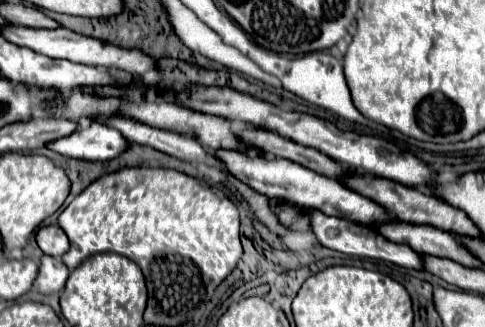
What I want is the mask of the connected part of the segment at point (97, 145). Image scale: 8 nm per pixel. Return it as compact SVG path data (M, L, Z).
M92 122L86 128L80 128L76 134L70 134L68 138L54 142L48 148L62 156L104 162L118 158L122 152L126 152L128 146L130 142L116 128Z

